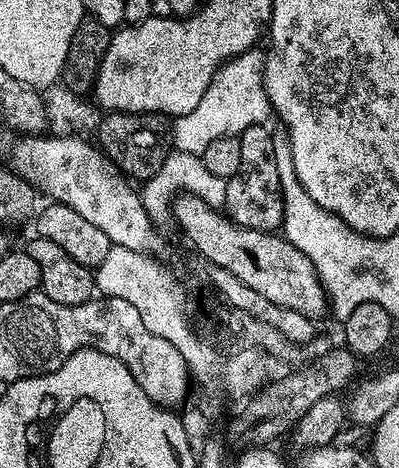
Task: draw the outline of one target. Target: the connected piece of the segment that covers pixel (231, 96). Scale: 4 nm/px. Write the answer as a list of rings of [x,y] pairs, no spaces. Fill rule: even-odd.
[[[259,47],[226,61],[213,75],[209,88],[192,113],[178,115],[171,125],[171,141],[181,152],[202,156],[206,146],[217,137],[238,136],[253,124],[265,125],[273,112],[264,89],[264,61],[266,54]]]

